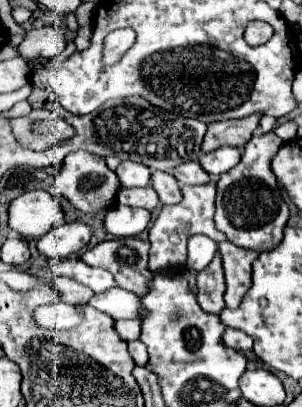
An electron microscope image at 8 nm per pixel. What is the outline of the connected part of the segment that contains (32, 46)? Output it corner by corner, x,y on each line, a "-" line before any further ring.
41,27
41,29
31,29
23,43
19,45
19,53
23,59
31,61
35,57
55,57
59,55
67,45
65,35
55,29
55,27

